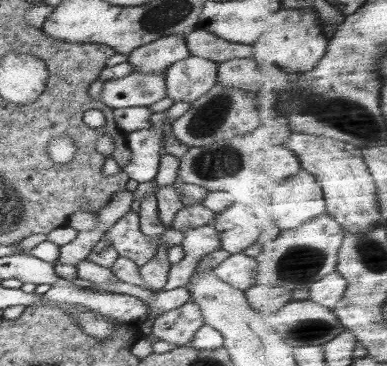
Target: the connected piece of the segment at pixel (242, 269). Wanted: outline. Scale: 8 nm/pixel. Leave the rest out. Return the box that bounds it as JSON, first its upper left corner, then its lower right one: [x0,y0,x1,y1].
[213,252,257,291]

